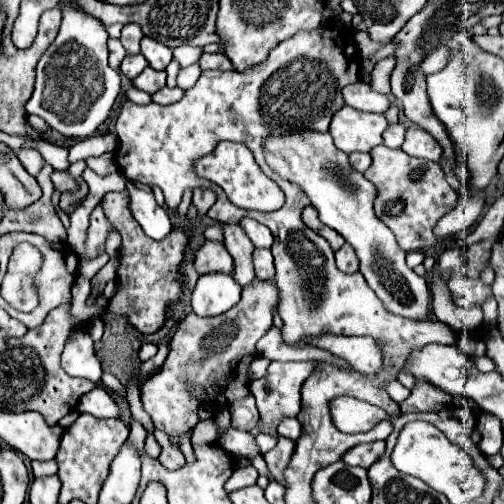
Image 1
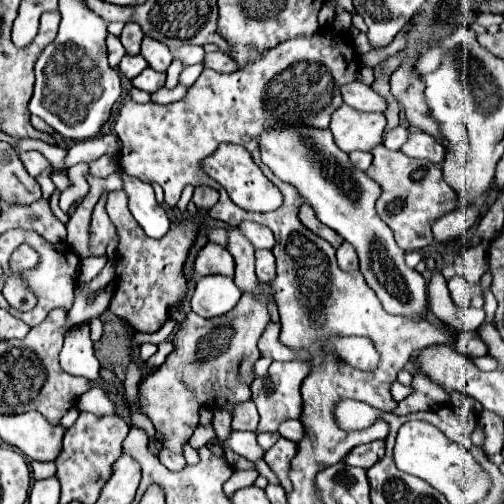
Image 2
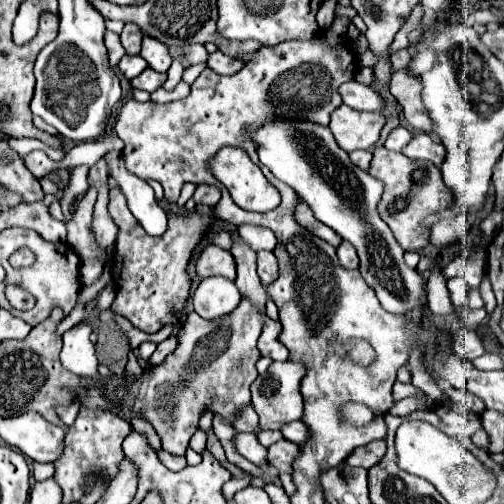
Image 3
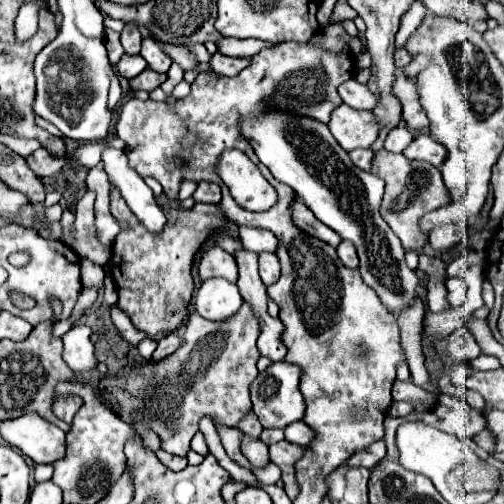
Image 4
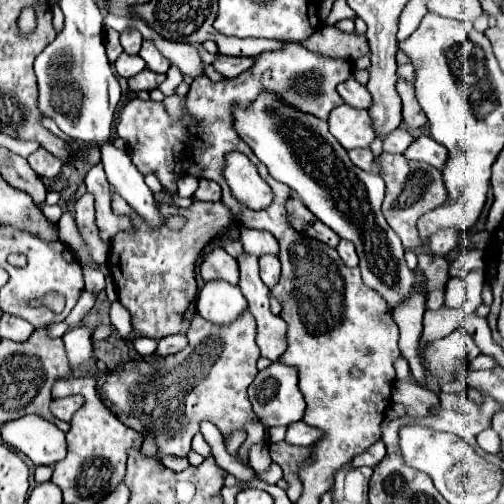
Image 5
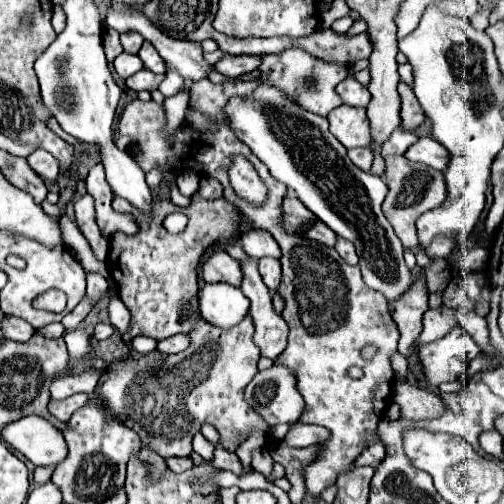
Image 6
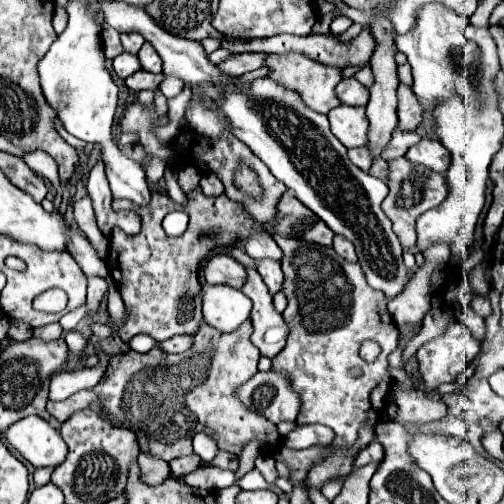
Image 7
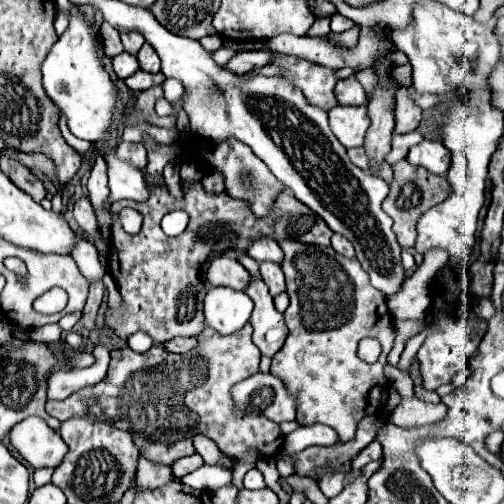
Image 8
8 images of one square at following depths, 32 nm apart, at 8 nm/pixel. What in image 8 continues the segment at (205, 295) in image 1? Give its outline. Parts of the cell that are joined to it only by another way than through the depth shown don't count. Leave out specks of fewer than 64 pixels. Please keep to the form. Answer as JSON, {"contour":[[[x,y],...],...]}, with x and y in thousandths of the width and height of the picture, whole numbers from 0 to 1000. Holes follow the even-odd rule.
{"contour":[[[413,567],[405,591],[409,643],[437,663],[460,663],[476,655],[500,619],[500,595],[472,575],[448,567]]]}

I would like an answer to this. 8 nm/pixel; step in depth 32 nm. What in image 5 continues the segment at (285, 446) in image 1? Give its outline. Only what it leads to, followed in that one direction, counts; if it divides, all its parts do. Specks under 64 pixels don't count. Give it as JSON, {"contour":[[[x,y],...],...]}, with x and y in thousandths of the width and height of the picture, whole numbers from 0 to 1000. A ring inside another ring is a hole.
{"contour":[[[552,877],[552,881],[536,881],[536,905],[540,917],[548,917],[560,937],[563,937],[563,952],[571,956],[571,988],[579,996],[587,996],[595,988],[595,952],[591,952],[591,917],[599,917],[611,901],[619,897],[619,889],[595,889],[595,885],[579,885],[567,877]]]}

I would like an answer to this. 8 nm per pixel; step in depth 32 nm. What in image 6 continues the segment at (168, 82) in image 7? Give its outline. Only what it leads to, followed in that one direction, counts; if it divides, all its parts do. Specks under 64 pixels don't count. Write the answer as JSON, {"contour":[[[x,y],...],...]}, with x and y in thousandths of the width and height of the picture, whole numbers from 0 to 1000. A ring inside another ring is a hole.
{"contour":[[[337,139],[313,179],[317,179],[325,190],[345,190],[345,187],[357,179],[361,167],[365,167],[365,155],[357,155],[357,147],[353,147],[349,139]]]}

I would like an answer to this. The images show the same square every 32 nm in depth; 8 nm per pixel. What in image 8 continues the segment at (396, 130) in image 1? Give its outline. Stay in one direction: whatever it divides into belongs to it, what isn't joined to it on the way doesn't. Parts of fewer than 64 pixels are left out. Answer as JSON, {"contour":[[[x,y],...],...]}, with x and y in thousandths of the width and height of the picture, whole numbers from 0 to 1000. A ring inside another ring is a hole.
{"contour":[[[810,262],[810,266],[782,266],[778,270],[778,294],[774,302],[766,306],[766,321],[778,325],[778,321],[790,321],[798,313],[806,313],[810,298],[821,290],[821,286],[833,286],[837,270],[829,262]]]}

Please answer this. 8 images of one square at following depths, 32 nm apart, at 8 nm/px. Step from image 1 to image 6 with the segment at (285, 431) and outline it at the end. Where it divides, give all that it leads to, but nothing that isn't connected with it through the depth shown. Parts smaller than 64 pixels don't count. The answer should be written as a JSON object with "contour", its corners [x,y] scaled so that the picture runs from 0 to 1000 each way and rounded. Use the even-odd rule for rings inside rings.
{"contour":[[[587,837],[575,845],[563,877],[583,889],[607,889],[619,881],[639,881],[651,869],[651,853],[635,845],[611,845],[603,837]]]}

